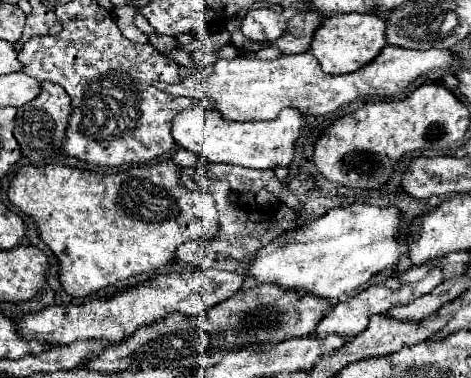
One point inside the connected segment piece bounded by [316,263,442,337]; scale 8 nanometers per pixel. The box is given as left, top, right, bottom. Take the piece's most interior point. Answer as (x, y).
(349, 318)

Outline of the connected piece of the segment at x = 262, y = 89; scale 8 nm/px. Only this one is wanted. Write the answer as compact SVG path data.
M384 47L380 51L378 57L374 57L374 61L370 61L368 65L364 65L362 69L350 73L350 75L326 75L322 73L322 69L318 69L318 61L314 59L314 55L310 51L302 53L302 55L280 55L278 59L272 61L258 61L252 57L242 57L238 55L236 59L218 59L214 63L214 71L208 75L204 73L202 65L190 65L192 73L188 77L184 77L180 83L158 83L154 81L154 85L162 91L166 91L168 95L172 95L172 101L180 101L184 105L176 105L176 109L183 111L188 107L206 107L212 111L218 111L224 119L228 121L266 121L266 119L274 119L278 117L278 113L284 107L290 109L298 109L304 115L328 115L332 111L336 111L340 105L346 105L350 101L354 101L356 97L362 95L380 95L380 97L396 97L400 95L418 75L432 71L432 69L446 69L454 65L454 57L450 55L450 51L444 49L428 49L428 51L412 51L412 49L392 49L392 47Z

